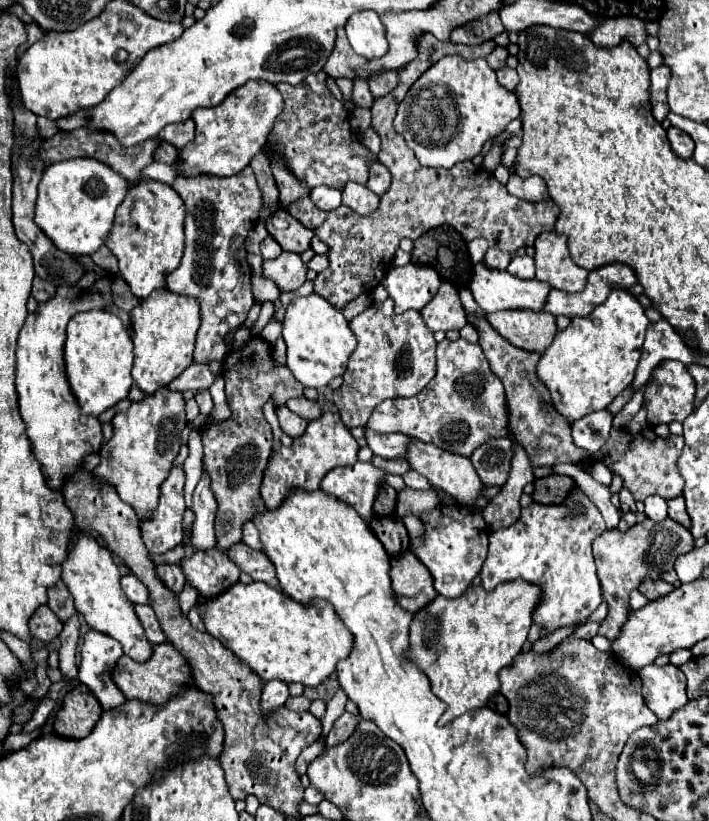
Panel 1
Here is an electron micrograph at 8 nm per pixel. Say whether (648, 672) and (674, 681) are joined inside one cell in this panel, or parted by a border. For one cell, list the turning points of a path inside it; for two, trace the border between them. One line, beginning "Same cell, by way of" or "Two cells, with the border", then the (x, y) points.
Same cell, by way of (660, 681)

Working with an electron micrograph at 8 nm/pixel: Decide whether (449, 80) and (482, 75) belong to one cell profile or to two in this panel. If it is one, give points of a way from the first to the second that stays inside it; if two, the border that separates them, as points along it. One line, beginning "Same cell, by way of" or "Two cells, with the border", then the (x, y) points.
Same cell, by way of (466, 78)

